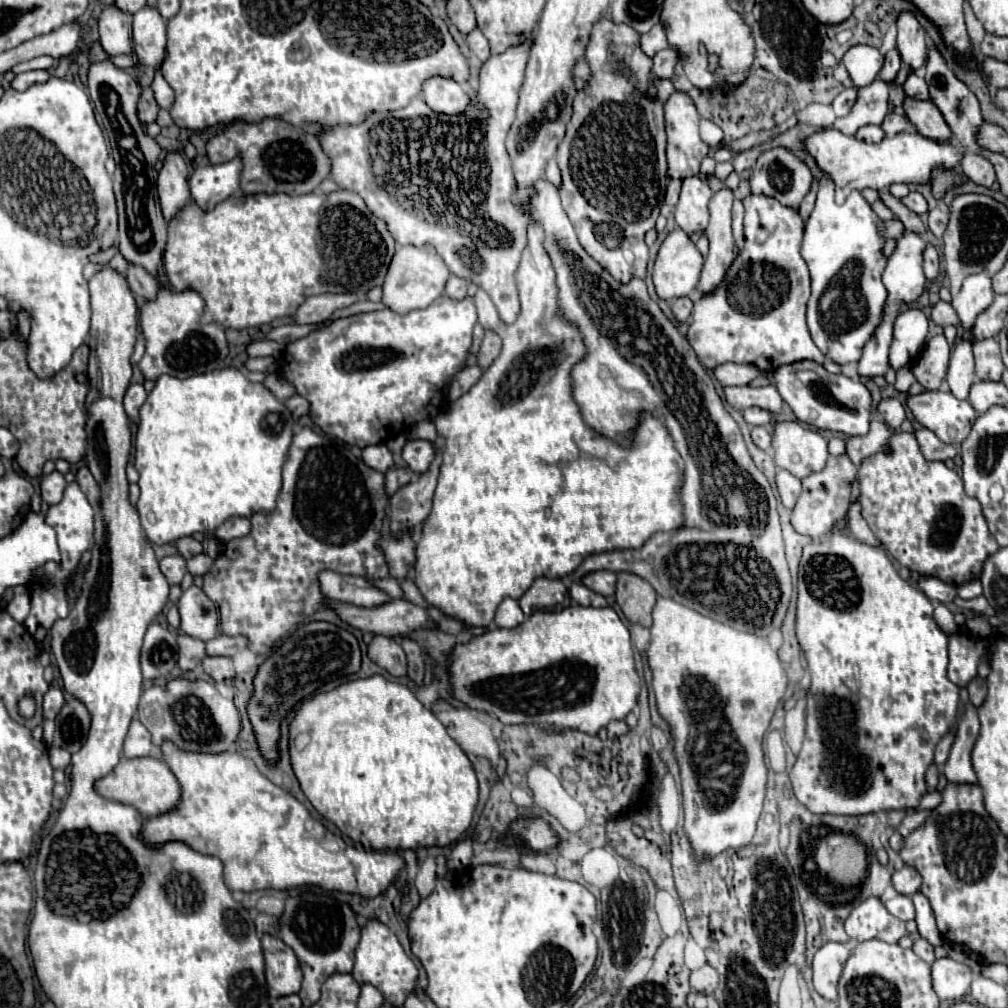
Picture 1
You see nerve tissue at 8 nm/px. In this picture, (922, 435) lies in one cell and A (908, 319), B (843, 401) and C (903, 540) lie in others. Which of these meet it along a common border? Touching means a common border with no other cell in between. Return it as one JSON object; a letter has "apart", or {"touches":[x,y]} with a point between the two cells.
{"A":"apart","B":"apart","C":{"touches":[923,453]}}

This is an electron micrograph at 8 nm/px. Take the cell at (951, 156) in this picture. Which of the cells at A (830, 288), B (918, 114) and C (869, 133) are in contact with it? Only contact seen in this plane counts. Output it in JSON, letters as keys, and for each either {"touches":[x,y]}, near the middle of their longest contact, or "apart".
{"A":{"touches":[835,191]},"B":{"touches":[930,139]},"C":{"touches":[867,142]}}

